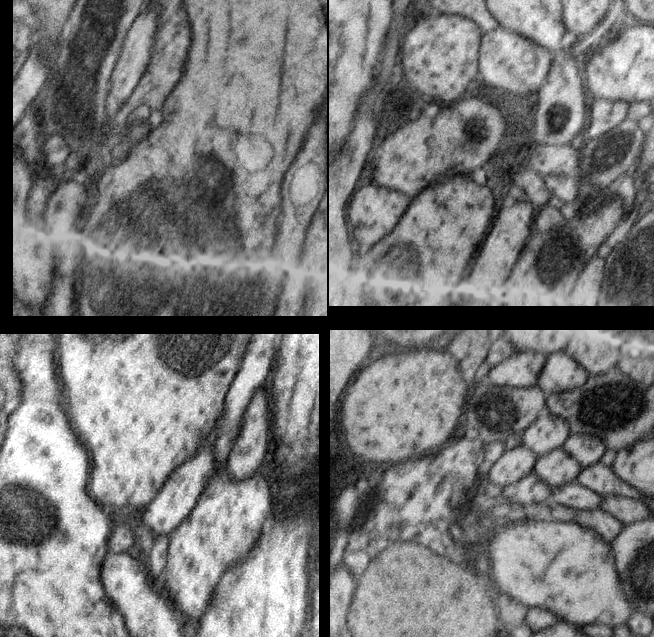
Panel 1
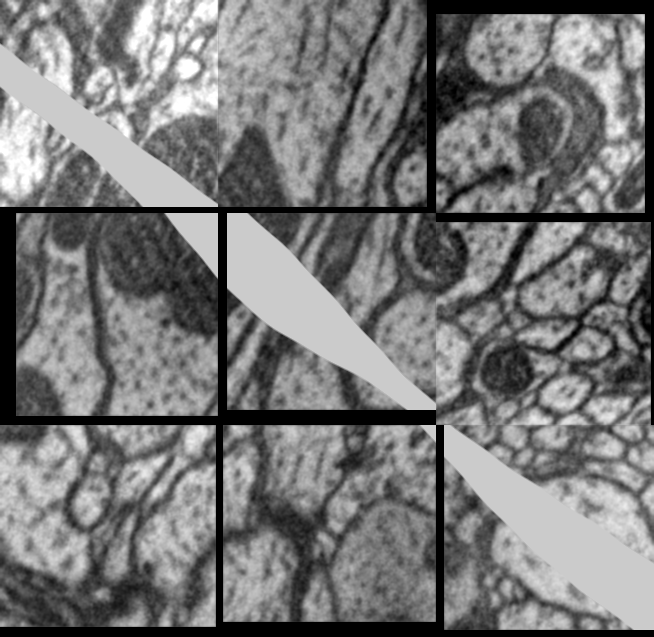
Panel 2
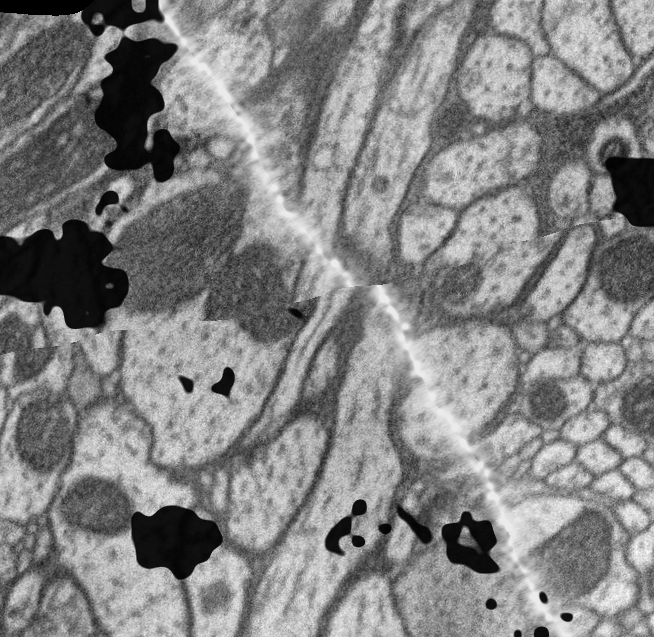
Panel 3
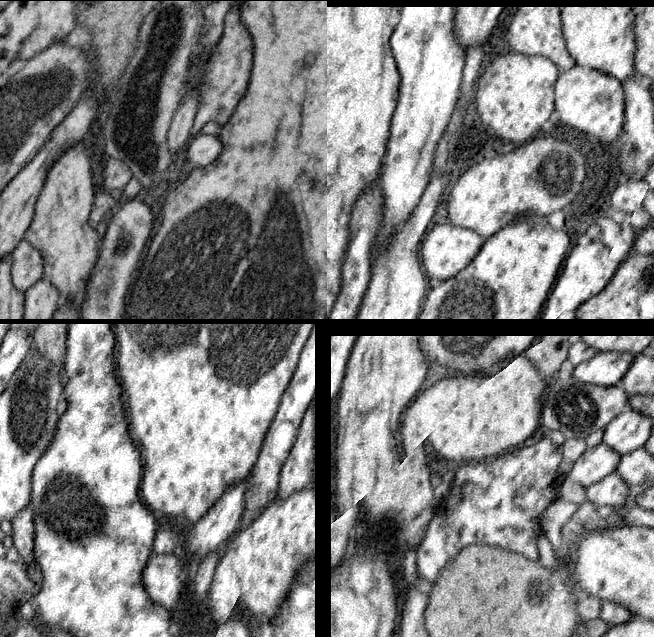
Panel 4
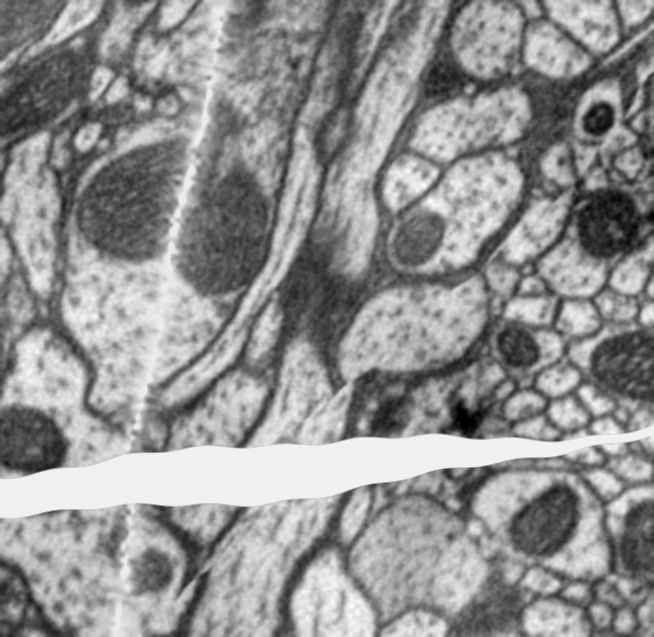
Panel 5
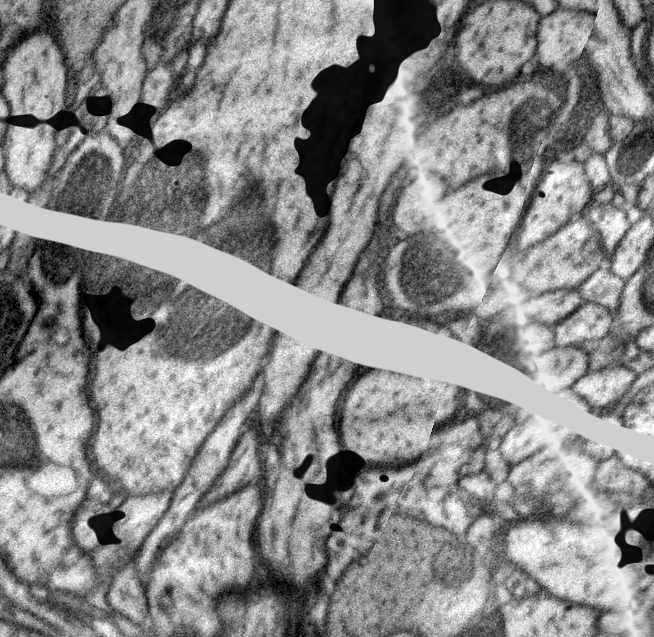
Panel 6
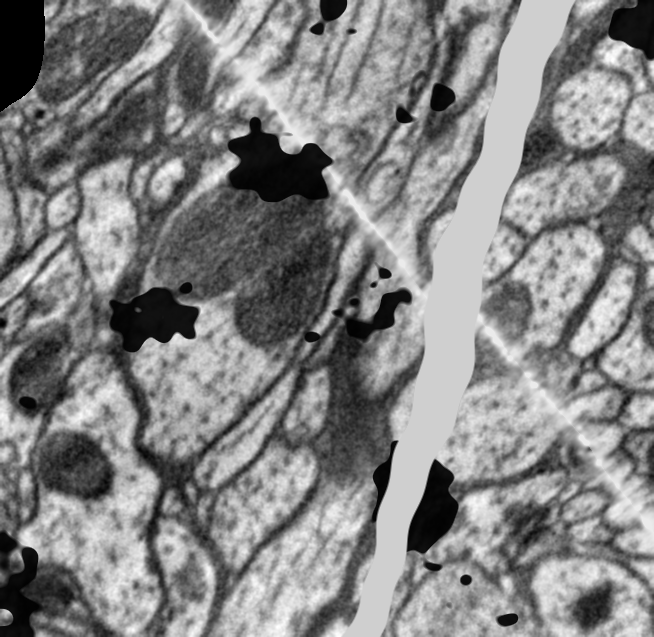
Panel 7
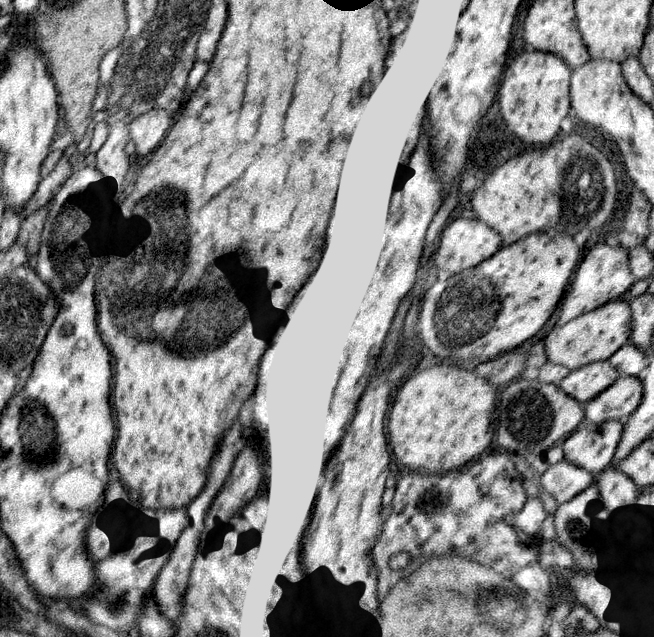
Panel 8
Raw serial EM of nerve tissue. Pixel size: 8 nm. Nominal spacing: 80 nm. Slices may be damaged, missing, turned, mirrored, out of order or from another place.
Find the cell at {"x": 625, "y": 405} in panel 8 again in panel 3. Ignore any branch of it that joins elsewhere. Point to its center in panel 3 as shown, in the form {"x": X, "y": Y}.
{"x": 601, "y": 363}

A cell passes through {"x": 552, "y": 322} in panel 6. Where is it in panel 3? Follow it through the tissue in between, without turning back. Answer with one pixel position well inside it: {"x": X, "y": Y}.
{"x": 551, "y": 364}

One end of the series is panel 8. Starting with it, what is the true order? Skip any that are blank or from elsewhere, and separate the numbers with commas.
8, 6, 2, 4, 1, 7, 5, 3

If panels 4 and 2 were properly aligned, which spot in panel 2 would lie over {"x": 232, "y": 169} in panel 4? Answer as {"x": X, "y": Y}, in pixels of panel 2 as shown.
{"x": 214, "y": 88}

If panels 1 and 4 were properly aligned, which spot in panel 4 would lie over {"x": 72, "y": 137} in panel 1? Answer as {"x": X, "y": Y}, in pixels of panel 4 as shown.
{"x": 138, "y": 156}

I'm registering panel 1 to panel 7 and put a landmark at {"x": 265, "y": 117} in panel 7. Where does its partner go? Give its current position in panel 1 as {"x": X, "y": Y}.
{"x": 157, "y": 128}

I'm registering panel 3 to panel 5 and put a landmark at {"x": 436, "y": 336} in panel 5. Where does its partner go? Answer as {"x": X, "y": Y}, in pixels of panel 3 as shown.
{"x": 462, "y": 404}

